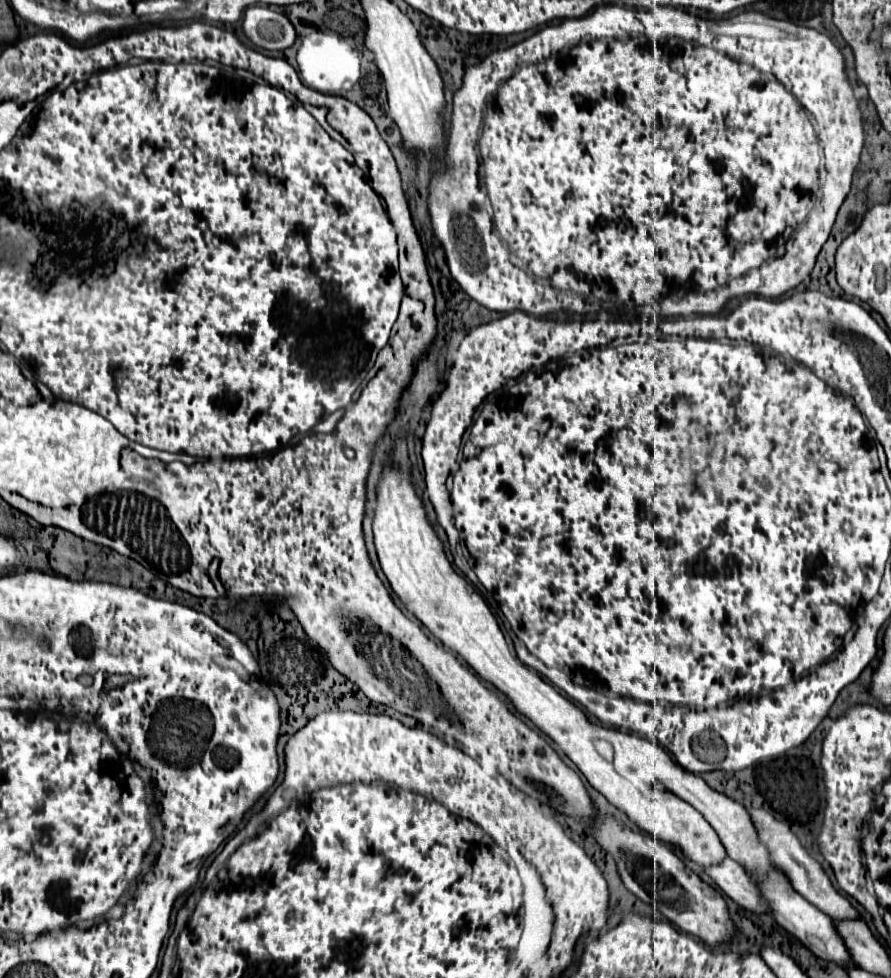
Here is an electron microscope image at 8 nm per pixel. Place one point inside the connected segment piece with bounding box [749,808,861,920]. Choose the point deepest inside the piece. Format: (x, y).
(806, 875)

